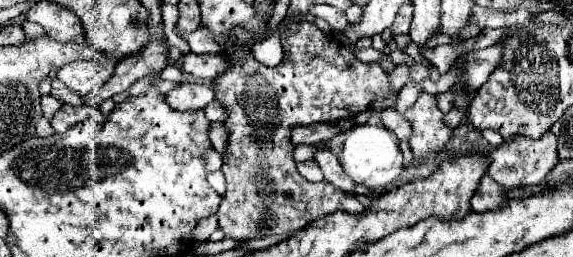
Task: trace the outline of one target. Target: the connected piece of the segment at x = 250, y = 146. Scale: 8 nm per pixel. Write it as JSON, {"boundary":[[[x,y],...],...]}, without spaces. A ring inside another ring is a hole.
{"boundary":[[[291,24],[287,32],[281,32],[281,42],[283,46],[287,46],[287,60],[283,64],[279,64],[277,68],[269,68],[261,62],[257,62],[251,54],[249,54],[249,48],[229,48],[227,54],[231,56],[231,60],[237,64],[233,70],[229,70],[225,76],[217,78],[215,80],[215,96],[217,100],[221,102],[221,106],[225,108],[225,114],[227,114],[227,120],[223,122],[225,128],[227,128],[227,148],[223,152],[223,166],[221,166],[221,172],[225,174],[225,180],[227,180],[227,192],[223,194],[221,198],[221,206],[217,210],[217,220],[219,220],[219,228],[221,232],[227,236],[227,238],[235,238],[235,240],[245,240],[245,238],[255,238],[259,232],[265,232],[265,234],[287,234],[287,232],[297,232],[301,228],[305,228],[309,222],[313,222],[315,218],[321,218],[321,216],[327,216],[331,212],[337,212],[337,210],[344,210],[351,214],[361,213],[365,207],[357,200],[357,198],[351,194],[347,194],[342,190],[335,190],[329,182],[321,182],[321,184],[309,184],[295,168],[295,160],[293,160],[293,144],[291,144],[291,128],[295,126],[307,126],[307,124],[317,124],[317,122],[323,122],[323,120],[331,120],[331,122],[339,122],[339,120],[347,120],[353,116],[353,110],[351,106],[363,106],[363,112],[369,110],[369,106],[375,102],[375,100],[385,100],[385,98],[391,98],[393,96],[393,90],[389,86],[389,74],[383,70],[381,64],[373,62],[373,64],[363,64],[359,62],[345,46],[341,46],[333,36],[327,36],[323,34],[315,24]]]}

